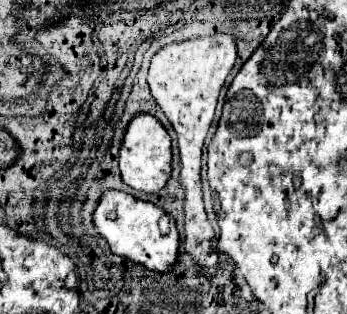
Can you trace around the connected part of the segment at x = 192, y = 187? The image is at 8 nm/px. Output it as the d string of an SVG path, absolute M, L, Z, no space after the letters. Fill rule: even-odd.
M211 35L211 37L195 37L183 43L171 43L155 53L149 67L149 87L157 105L163 109L179 139L179 183L185 189L185 251L199 263L201 267L215 267L217 249L213 247L213 229L203 209L203 193L201 193L201 149L209 125L213 121L213 113L217 107L219 91L229 75L237 57L235 39L231 35Z

